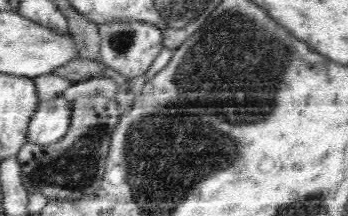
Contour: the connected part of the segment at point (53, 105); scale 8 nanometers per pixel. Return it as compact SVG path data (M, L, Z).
M59 95L43 100L31 119L28 138L38 145L45 145L61 140L71 128L74 102Z

